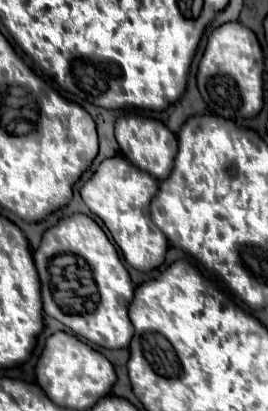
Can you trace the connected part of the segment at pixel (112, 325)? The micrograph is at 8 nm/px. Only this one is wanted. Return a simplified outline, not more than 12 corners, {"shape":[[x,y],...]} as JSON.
{"shape":[[75,213],[33,255],[43,311],[127,349],[133,283],[103,229]]}

